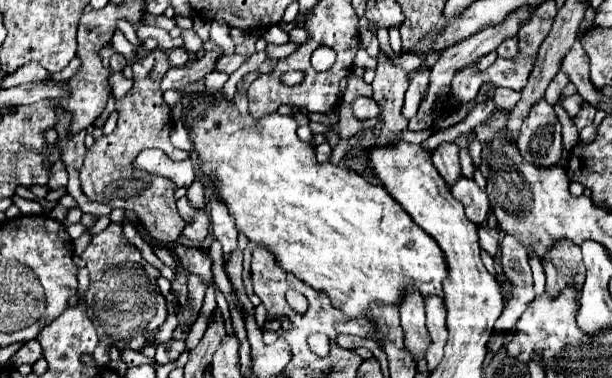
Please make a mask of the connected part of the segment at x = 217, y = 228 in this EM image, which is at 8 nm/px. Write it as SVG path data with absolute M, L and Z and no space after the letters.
M210 196L210 220L212 220L212 234L222 244L224 260L230 258L230 254L238 248L238 232L234 228L234 220L230 220L230 214L222 204L218 204L218 196Z

